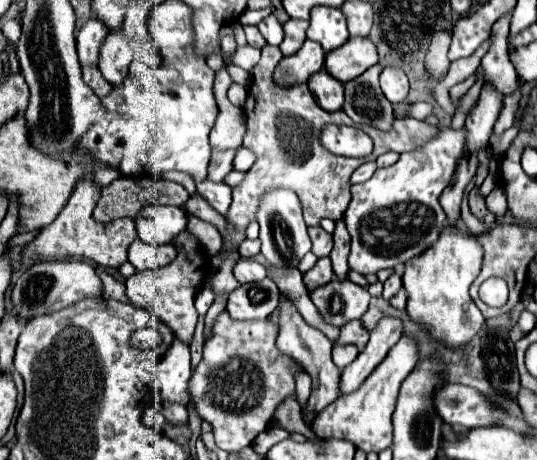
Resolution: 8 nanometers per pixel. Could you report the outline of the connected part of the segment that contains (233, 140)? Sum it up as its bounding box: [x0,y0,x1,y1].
[211,68,245,148]

